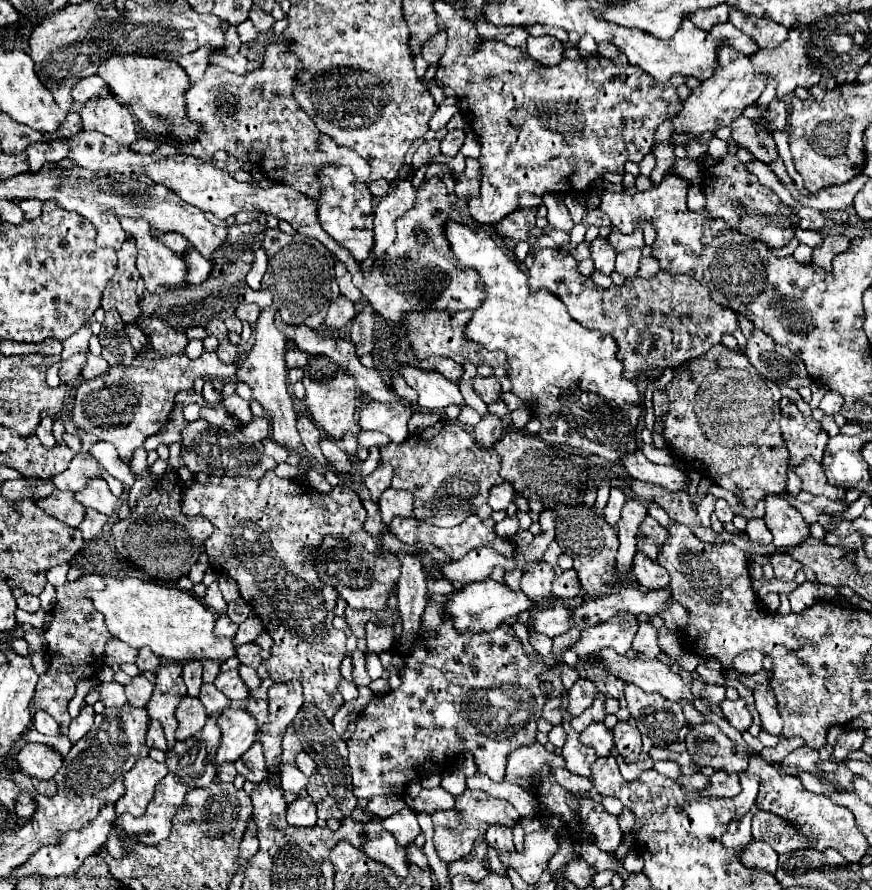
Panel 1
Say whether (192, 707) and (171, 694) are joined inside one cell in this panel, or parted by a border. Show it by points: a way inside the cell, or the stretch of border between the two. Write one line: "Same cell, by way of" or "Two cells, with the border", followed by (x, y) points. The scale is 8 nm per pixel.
Two cells, with the border (177, 741), (175, 737), (175, 733), (177, 730), (177, 720), (175, 717), (175, 713), (178, 709), (179, 703), (184, 699), (184, 696), (187, 695)

